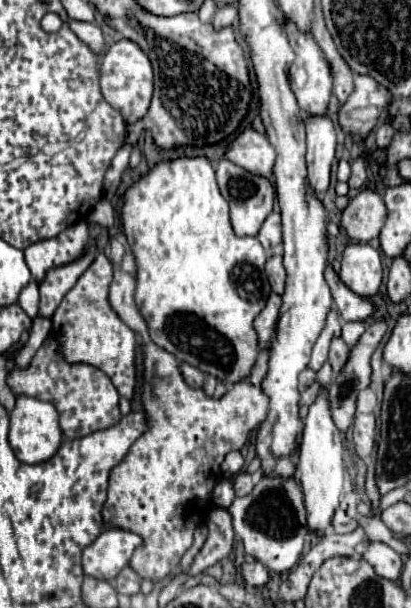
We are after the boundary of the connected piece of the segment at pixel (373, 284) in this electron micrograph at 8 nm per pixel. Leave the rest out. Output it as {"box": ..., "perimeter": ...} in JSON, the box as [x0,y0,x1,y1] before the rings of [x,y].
{"box":[341,243,383,297],"perimeter":[[[351,243],[343,251],[341,281],[359,297],[373,297],[383,281],[379,251],[369,243]]]}

